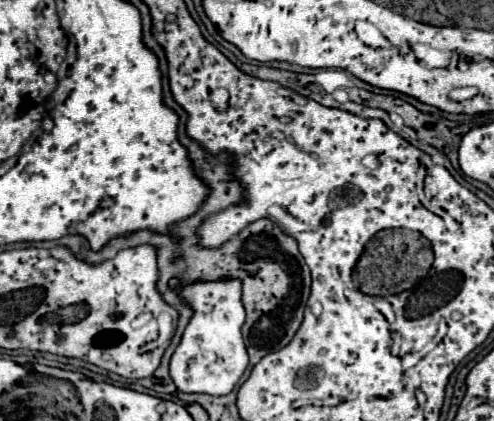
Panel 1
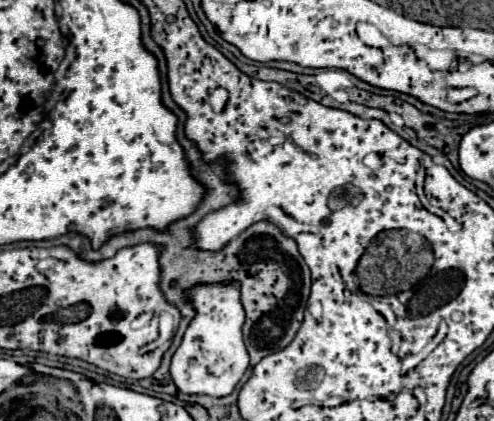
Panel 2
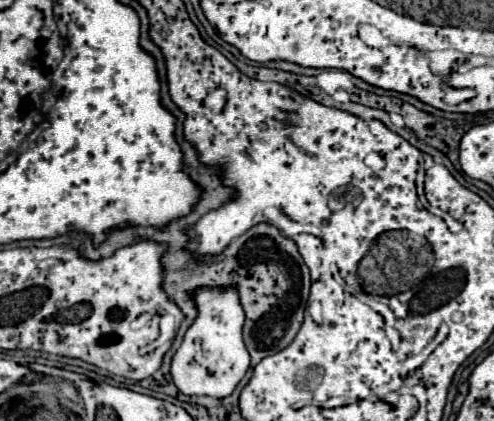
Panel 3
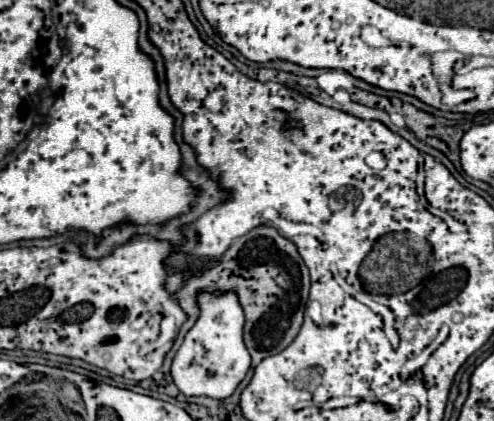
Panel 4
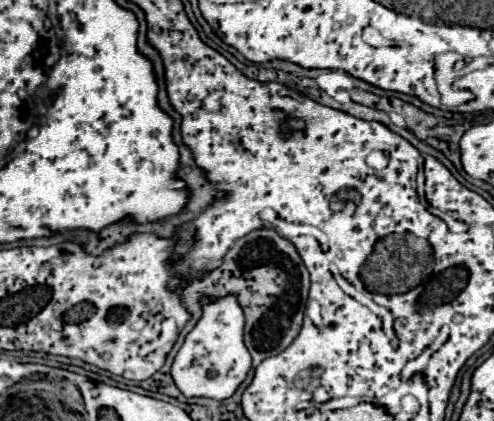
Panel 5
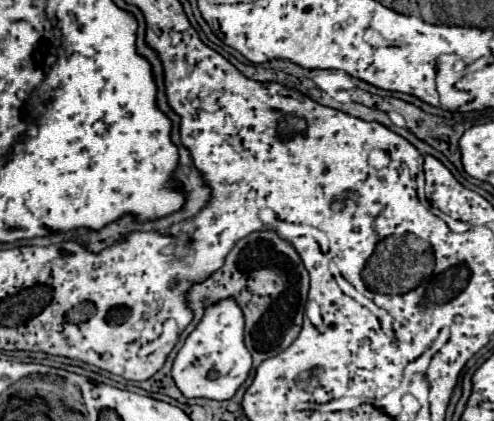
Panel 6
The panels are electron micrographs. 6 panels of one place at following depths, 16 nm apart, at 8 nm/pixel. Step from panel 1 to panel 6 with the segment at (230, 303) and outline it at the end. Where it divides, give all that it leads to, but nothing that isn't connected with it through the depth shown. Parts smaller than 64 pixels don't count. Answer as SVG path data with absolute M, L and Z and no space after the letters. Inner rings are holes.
M232 296L204 308L198 326L188 334L174 364L172 378L186 398L212 398L228 400L246 380L252 368L252 356L244 346L244 314Z

